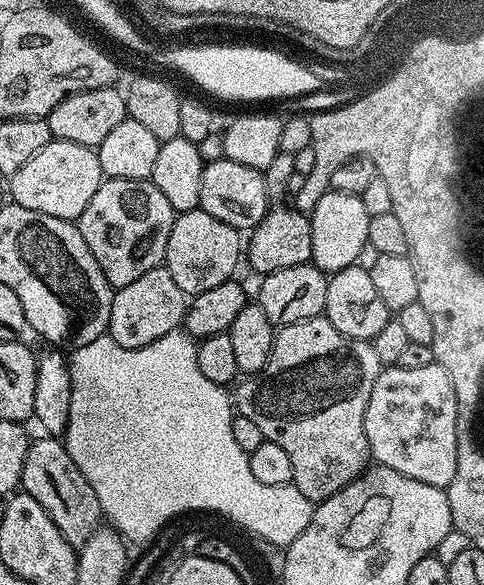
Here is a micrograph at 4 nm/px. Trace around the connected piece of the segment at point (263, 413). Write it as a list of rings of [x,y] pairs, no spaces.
[[[324,317],[299,321],[274,334],[271,357],[267,357],[264,369],[236,384],[235,411],[259,428],[266,443],[280,445],[285,450],[291,460],[293,486],[316,505],[339,493],[339,489],[358,479],[370,466],[365,414],[367,401],[371,401],[371,385],[375,385],[375,377],[379,377],[382,369],[383,364],[379,357],[375,357],[372,342],[343,337],[343,333]]]

